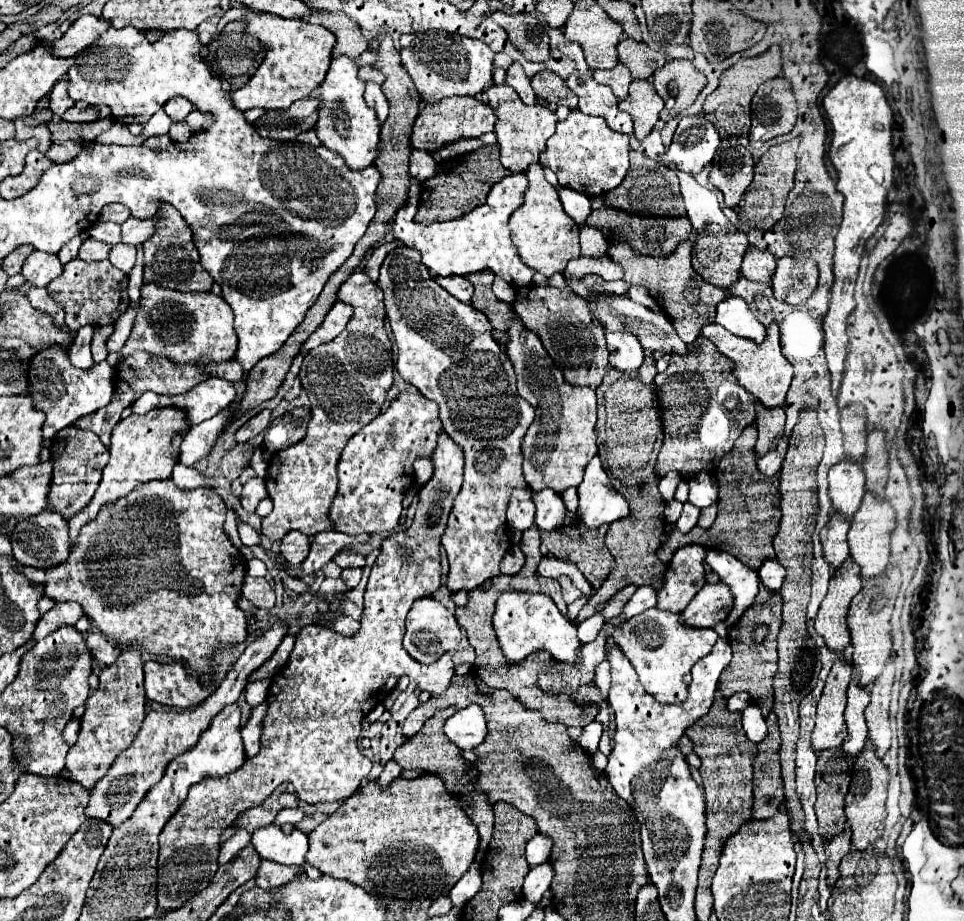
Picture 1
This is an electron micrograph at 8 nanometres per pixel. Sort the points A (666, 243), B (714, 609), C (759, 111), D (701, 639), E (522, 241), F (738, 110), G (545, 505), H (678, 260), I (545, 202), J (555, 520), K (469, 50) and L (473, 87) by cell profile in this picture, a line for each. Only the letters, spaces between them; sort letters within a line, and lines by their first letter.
A
B
C
D
E I
F
G J
H
K L

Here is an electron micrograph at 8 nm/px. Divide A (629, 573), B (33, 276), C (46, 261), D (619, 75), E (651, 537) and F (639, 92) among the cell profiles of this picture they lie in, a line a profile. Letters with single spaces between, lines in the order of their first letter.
A E
B C
D
F

